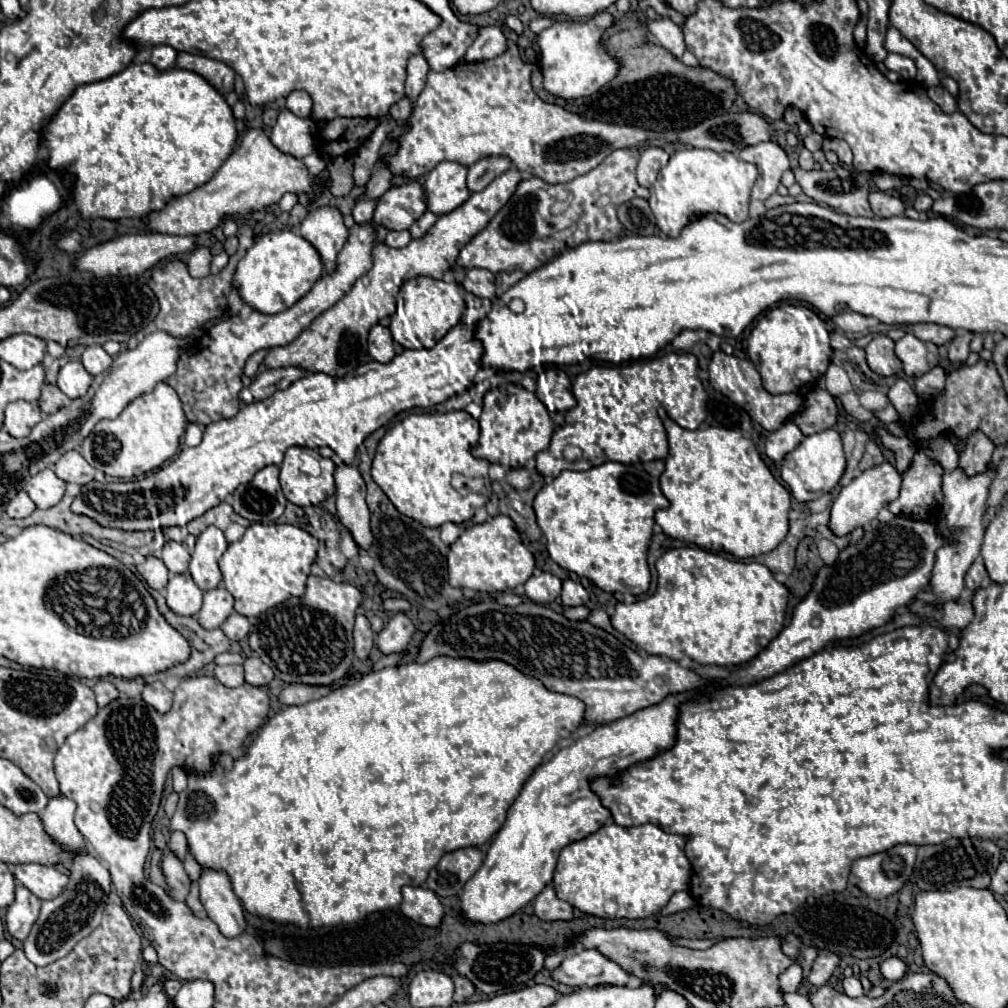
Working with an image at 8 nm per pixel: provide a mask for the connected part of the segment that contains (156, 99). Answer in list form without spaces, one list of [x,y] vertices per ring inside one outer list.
[[[131,63],[129,67],[125,67],[121,73],[111,75],[103,81],[95,81],[95,83],[87,83],[81,85],[71,99],[59,109],[59,113],[49,121],[49,125],[43,131],[45,139],[47,139],[47,147],[49,147],[49,167],[51,169],[67,169],[75,181],[73,181],[73,195],[75,195],[75,205],[79,209],[79,213],[87,219],[91,217],[103,217],[103,219],[121,219],[121,217],[145,217],[149,211],[159,211],[161,207],[165,207],[165,203],[171,197],[177,195],[185,195],[193,189],[197,189],[199,185],[203,185],[205,181],[209,181],[213,177],[213,173],[217,171],[217,167],[231,155],[235,141],[237,141],[237,127],[235,127],[235,117],[233,117],[233,109],[227,105],[225,97],[201,75],[193,73],[193,71],[185,71],[179,67],[167,69],[167,71],[159,71],[155,69],[151,63]]]

